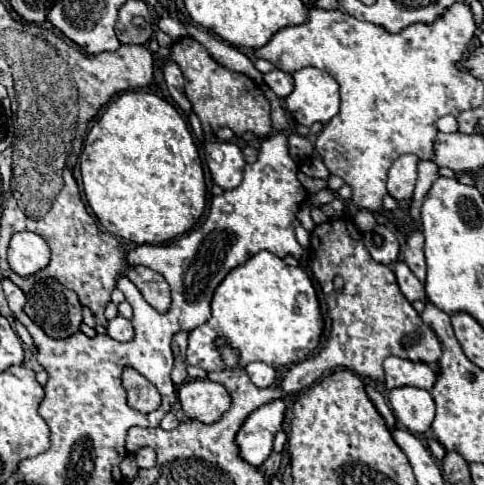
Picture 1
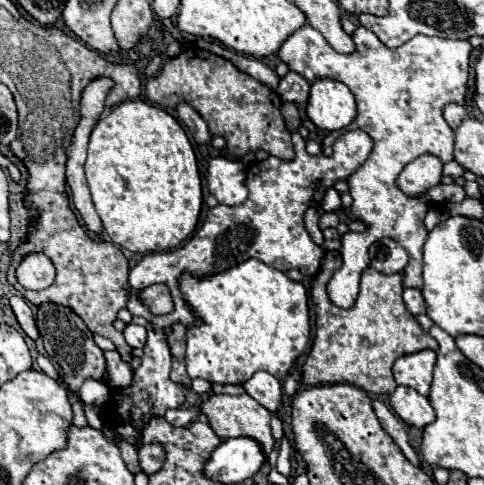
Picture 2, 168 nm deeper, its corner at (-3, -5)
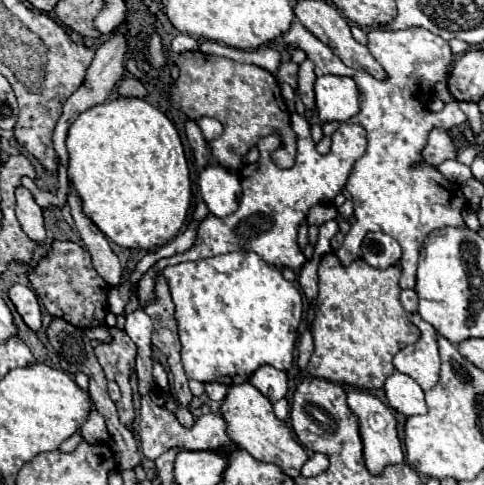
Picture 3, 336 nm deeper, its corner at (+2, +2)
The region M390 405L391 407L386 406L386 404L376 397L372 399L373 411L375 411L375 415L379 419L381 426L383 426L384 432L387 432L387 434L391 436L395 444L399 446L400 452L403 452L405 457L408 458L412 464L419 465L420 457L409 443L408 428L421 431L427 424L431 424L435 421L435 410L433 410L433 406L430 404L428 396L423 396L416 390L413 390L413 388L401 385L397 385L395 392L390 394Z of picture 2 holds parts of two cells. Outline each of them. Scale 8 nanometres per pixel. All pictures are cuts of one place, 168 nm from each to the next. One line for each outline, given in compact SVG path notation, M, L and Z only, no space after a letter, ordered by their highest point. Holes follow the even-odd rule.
M397 385L395 392L390 394L390 405L392 411L400 416L409 429L421 431L436 418L428 396L423 396L407 386Z
M376 397L372 399L372 408L381 426L383 426L384 432L387 432L392 440L395 441L395 444L399 446L400 452L403 452L412 464L419 465L420 457L416 454L413 447L410 446L409 430L400 416L396 415L391 407L386 406L386 404Z

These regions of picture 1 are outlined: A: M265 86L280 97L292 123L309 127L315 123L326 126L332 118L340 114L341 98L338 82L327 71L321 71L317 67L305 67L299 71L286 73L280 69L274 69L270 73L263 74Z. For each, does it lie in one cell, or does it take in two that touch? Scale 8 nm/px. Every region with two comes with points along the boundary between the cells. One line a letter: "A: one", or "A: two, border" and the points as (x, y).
A: two, border (293, 74), (293, 88), (282, 101)

